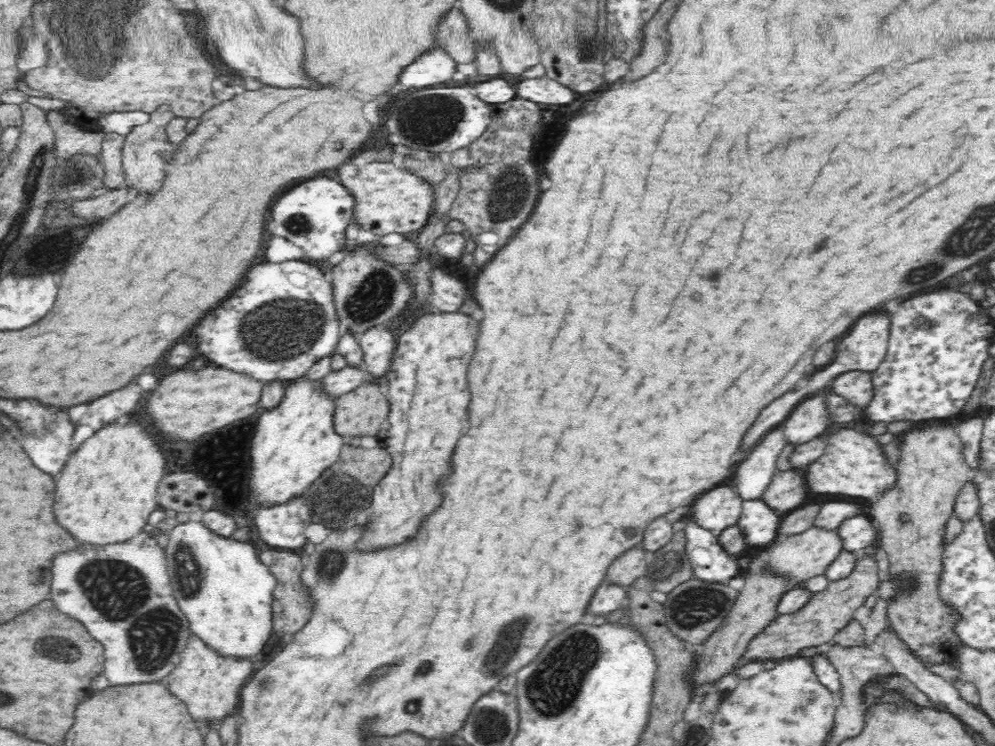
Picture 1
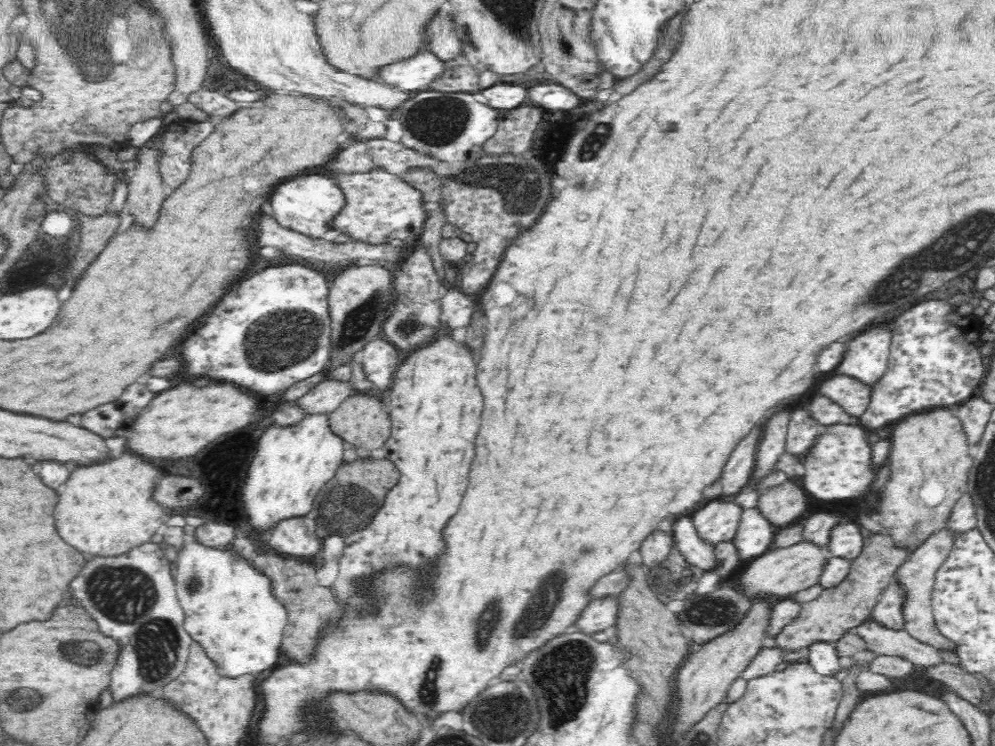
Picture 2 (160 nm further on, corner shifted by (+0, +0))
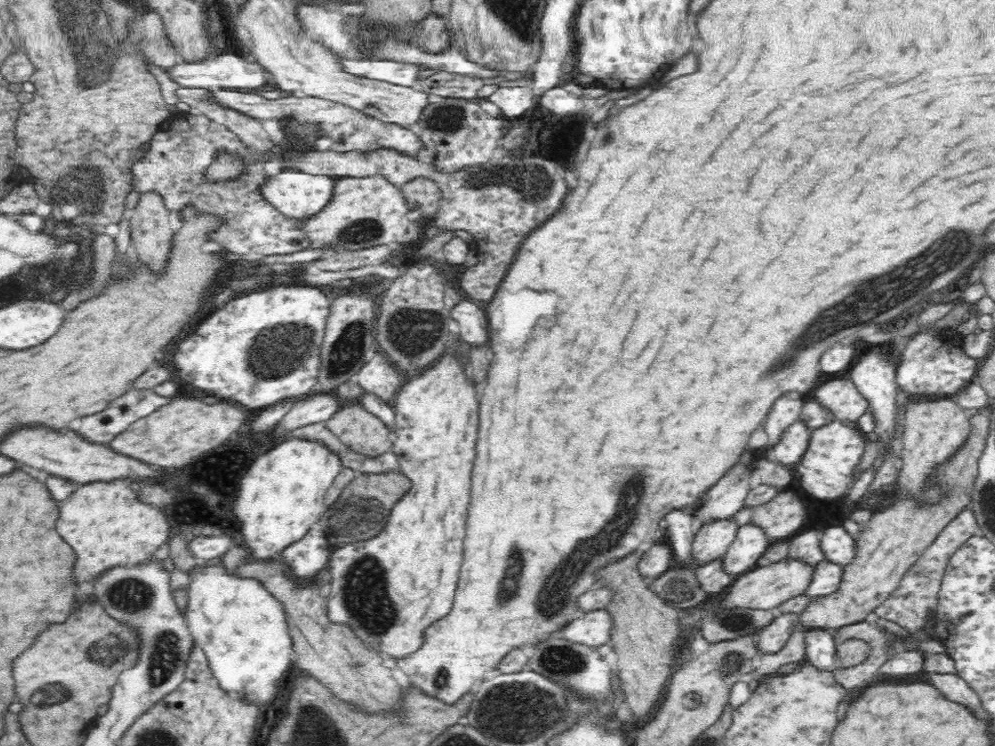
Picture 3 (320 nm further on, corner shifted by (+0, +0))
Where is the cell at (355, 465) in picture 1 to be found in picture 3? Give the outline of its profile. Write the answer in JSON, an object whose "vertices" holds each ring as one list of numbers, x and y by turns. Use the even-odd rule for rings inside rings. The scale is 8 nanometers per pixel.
{"vertices":[[398,469,379,473,362,473,352,478,350,482,346,482,346,486,338,490,338,498,322,506,321,517,326,518,324,533,330,538,329,543,360,542,360,540,368,540,380,534,382,528,388,523,392,505,406,490,409,490,410,486,411,482],[346,535,349,538,346,538]]}

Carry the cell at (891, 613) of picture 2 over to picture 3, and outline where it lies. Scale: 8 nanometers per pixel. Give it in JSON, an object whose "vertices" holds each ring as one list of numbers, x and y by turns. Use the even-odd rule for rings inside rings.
{"vertices":[[966,505,957,515,938,533,932,544,919,556,900,579,894,593,873,610,883,625,903,634,915,634,921,630,925,614,934,612,935,602,942,580,943,570,946,568,951,554,967,539,976,534,977,520,973,510]]}

